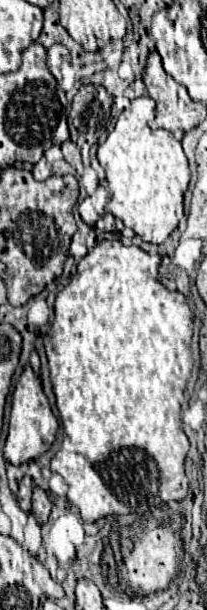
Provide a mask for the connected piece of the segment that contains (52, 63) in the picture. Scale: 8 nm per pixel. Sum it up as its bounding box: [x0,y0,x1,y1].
[48,45,70,79]

